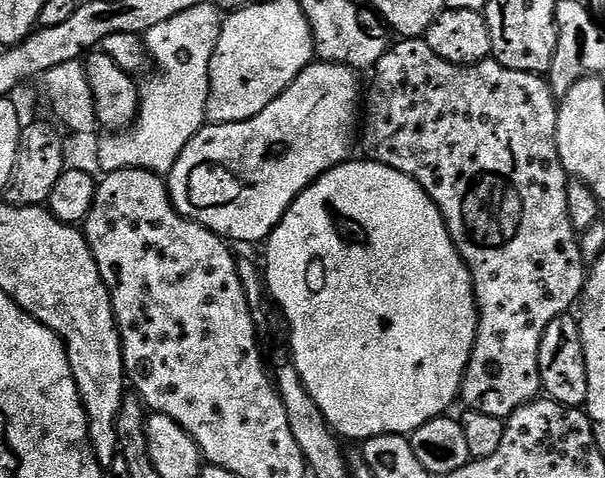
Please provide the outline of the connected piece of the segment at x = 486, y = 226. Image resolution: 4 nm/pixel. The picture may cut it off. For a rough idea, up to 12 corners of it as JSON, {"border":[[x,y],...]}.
{"border":[[386,50],[360,149],[468,267],[461,404],[542,393],[588,266],[545,76]]}

